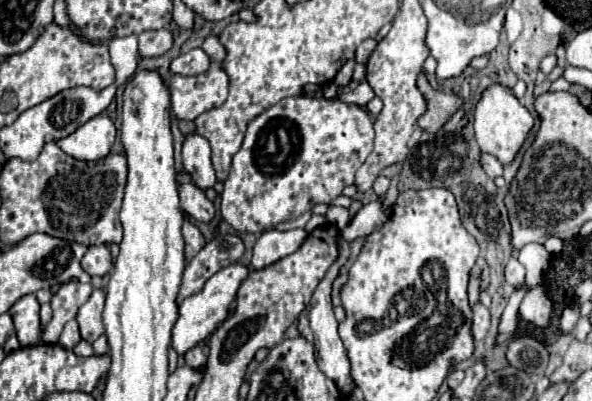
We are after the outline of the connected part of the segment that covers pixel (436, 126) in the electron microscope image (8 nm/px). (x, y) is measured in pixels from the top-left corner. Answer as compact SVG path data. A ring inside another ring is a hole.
M423 73L417 79L417 87L427 101L427 111L419 117L419 127L427 133L437 133L451 119L451 115L463 105L463 99L455 93L443 93L433 89Z

